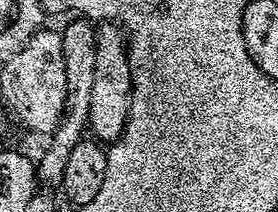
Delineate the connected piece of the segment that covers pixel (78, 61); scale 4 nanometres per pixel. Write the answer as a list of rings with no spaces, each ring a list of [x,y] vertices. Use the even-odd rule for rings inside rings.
[[[76,17],[65,29],[61,30],[62,56],[65,59],[66,71],[66,95],[63,117],[58,123],[57,129],[51,136],[50,141],[54,147],[47,149],[42,159],[39,158],[35,168],[37,182],[48,186],[45,188],[56,189],[61,186],[64,175],[64,166],[68,163],[71,150],[85,136],[89,126],[92,82],[95,77],[97,28],[95,24],[84,17]],[[54,187],[54,188],[50,188]]]

